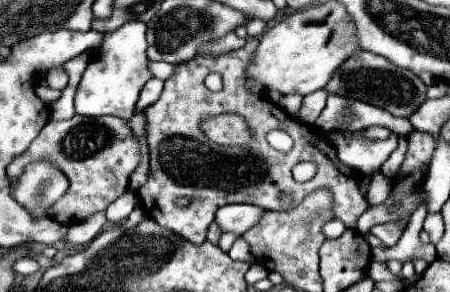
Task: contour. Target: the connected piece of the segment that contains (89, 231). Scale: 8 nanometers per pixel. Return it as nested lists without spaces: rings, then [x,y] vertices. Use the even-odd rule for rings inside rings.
[[[101,212],[101,222],[99,222],[97,218],[87,218],[87,220],[79,222],[79,224],[69,226],[67,236],[63,238],[63,242],[69,242],[69,244],[73,244],[73,246],[89,244],[103,228],[105,228],[105,214]]]

